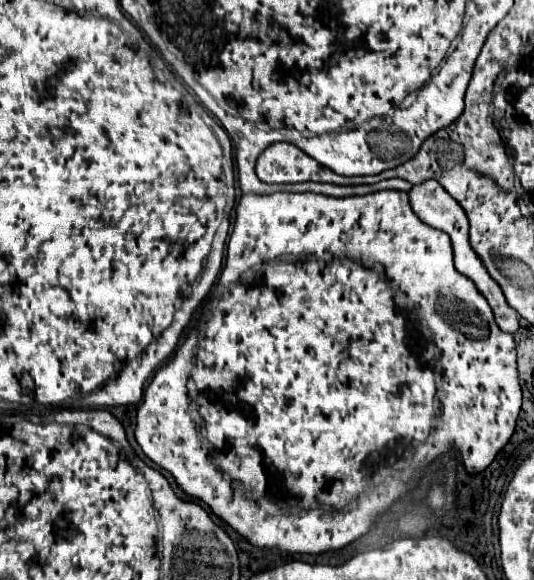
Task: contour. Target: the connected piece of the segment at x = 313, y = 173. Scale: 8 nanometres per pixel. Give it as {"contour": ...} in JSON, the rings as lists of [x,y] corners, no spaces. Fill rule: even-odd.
{"contour":[[[274,143],[256,161],[256,175],[264,183],[324,181],[334,185],[362,185],[364,177],[344,177],[316,163],[302,149],[290,143]]]}

